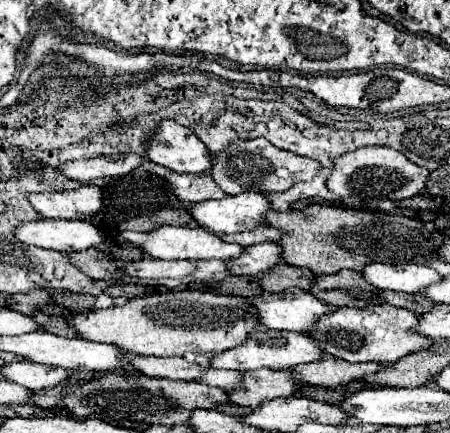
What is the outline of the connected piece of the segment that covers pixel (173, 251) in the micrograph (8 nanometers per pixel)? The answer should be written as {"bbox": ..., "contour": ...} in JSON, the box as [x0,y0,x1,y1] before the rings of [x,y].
{"bbox":[140,226,242,260],"contour":[[[160,226],[148,232],[140,250],[162,260],[228,260],[242,252],[240,246],[228,244],[204,228],[186,226]]]}

